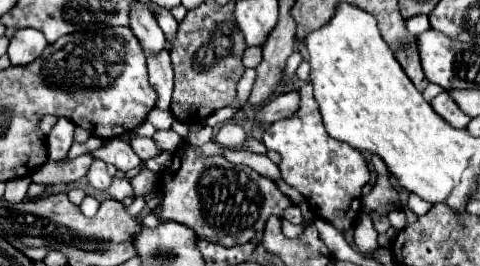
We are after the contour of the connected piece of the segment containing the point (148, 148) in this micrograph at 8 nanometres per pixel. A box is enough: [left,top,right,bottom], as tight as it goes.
[131,137,163,161]

